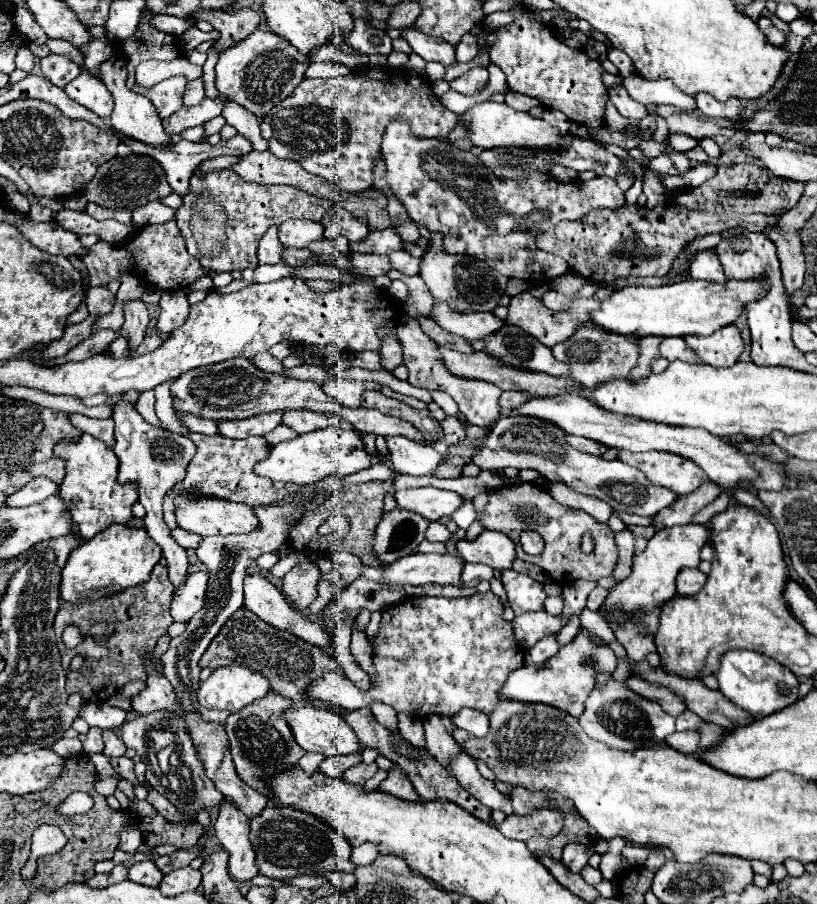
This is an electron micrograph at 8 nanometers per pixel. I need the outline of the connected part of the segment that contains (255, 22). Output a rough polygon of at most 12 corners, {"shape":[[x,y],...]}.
{"shape":[[252,8],[196,12],[222,34],[216,54],[244,40],[260,26]]}

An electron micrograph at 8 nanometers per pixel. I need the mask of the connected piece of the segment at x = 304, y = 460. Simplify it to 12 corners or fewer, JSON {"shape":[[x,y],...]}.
{"shape":[[340,426],[272,446],[256,474],[298,486],[382,456]]}

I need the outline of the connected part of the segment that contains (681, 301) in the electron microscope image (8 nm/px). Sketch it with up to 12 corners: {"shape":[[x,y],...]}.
{"shape":[[766,280],[614,290],[596,326],[708,336],[764,298]]}

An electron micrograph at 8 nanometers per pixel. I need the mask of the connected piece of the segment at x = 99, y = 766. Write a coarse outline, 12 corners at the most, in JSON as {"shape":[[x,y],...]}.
{"shape":[[90,754],[98,776],[122,780],[104,754]]}

